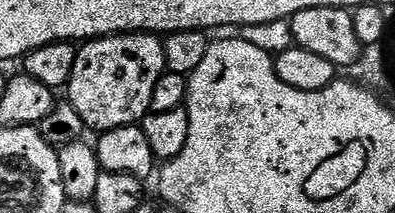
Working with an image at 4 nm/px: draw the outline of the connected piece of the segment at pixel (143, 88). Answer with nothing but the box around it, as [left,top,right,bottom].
[65,32,166,134]

